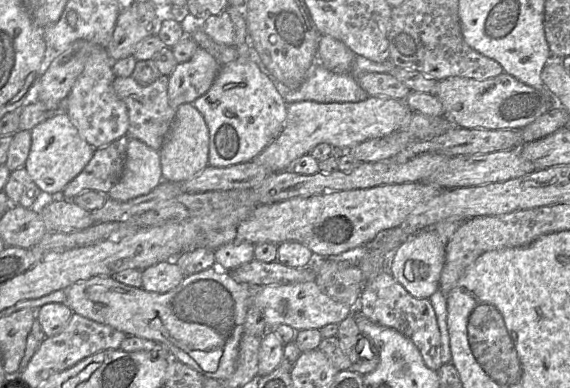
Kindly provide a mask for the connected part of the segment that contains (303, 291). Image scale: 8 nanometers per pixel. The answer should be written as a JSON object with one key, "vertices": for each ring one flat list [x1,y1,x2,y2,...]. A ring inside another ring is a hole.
{"vertices":[[315,281,254,288,251,305,262,311,269,329,285,324,297,332,306,329,320,330,328,324,339,324,356,309,331,299,319,289]]}

